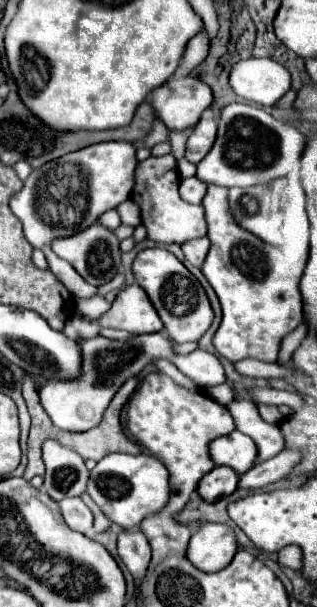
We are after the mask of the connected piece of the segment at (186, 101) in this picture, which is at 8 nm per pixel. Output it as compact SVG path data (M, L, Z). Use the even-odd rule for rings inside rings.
M181 78L167 80L163 86L155 88L147 102L153 106L155 118L175 132L193 128L211 100L213 94L207 84L197 78Z

